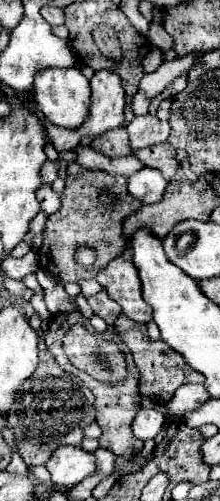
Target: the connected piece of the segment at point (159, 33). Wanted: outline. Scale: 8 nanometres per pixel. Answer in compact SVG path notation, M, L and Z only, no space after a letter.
M159 20L151 22L151 28L149 28L147 36L149 36L151 44L157 46L159 50L163 50L163 52L167 52L167 50L173 48L173 38L167 34L167 30L163 28L163 24Z

